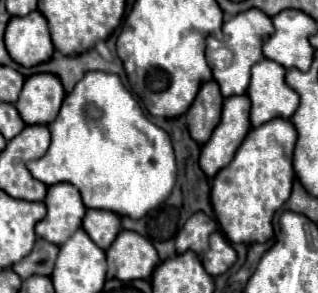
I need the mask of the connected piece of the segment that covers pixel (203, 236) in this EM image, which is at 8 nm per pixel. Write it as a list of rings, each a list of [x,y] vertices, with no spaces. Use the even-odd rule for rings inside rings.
[[[195,212],[175,237],[176,251],[193,250],[197,254],[209,248],[209,234],[217,230],[217,224],[205,212]]]

